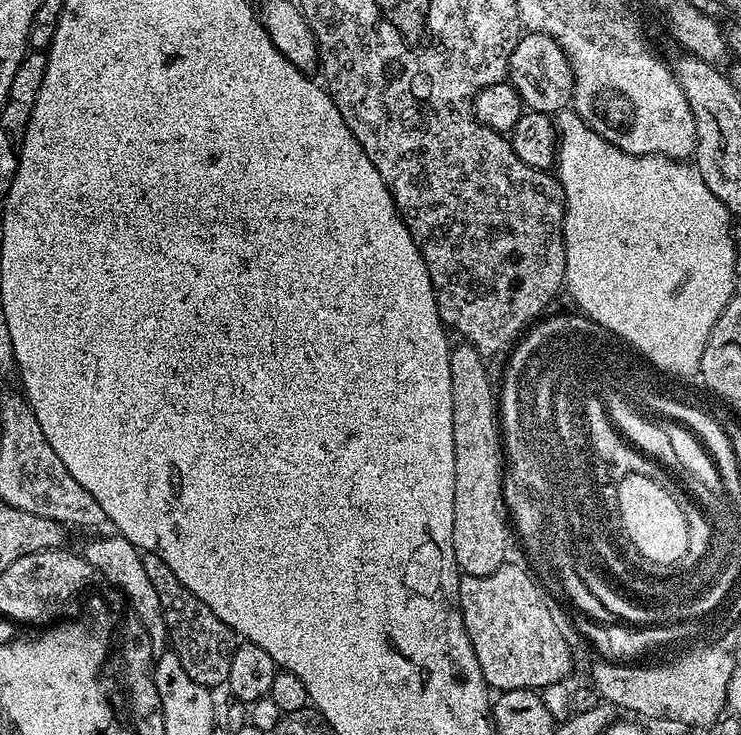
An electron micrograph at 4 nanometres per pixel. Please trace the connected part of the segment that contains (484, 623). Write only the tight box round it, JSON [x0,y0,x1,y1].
[460,562,572,693]

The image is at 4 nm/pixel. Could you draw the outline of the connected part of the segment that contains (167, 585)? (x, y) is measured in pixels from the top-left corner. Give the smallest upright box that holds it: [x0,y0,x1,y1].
[142,552,238,690]

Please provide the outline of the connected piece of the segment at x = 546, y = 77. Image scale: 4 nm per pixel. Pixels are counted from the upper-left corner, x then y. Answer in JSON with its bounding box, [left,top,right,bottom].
[507,31,574,114]

